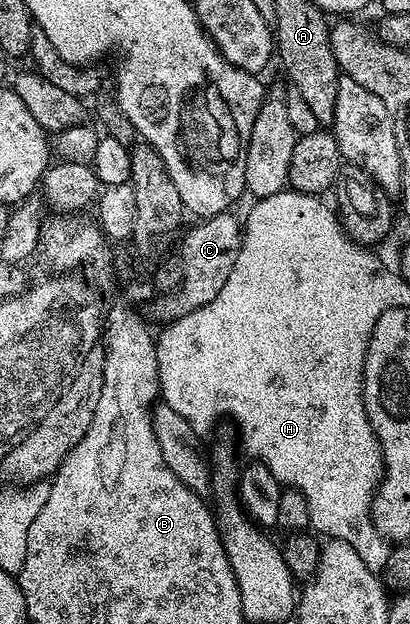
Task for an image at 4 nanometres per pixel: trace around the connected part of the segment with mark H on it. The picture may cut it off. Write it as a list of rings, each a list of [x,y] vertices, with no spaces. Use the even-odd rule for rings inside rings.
[[[286,190],[284,192],[276,192],[270,196],[262,196],[256,201],[257,205],[250,210],[249,217],[244,217],[241,249],[235,258],[235,266],[231,266],[231,275],[228,276],[226,284],[223,285],[223,290],[219,290],[219,294],[215,294],[215,298],[211,298],[211,302],[207,302],[207,306],[199,306],[199,310],[195,310],[183,318],[174,320],[171,324],[164,325],[164,327],[160,329],[161,336],[159,332],[159,335],[156,337],[157,362],[161,366],[161,390],[159,396],[164,404],[175,410],[180,417],[185,418],[198,434],[204,434],[204,432],[211,431],[213,423],[215,423],[220,416],[230,416],[230,418],[237,423],[238,430],[241,431],[241,444],[245,447],[245,452],[249,455],[249,458],[252,458],[256,461],[256,463],[267,466],[267,470],[271,470],[271,474],[275,476],[282,486],[285,488],[293,488],[296,492],[301,492],[303,494],[303,498],[307,498],[309,528],[312,529],[314,533],[322,534],[321,532],[326,532],[326,537],[336,538],[343,542],[347,542],[347,546],[351,546],[351,550],[355,550],[355,554],[359,554],[359,558],[363,558],[363,562],[367,565],[367,570],[371,570],[372,572],[379,574],[387,566],[387,558],[391,551],[390,541],[381,536],[377,527],[374,526],[372,513],[373,495],[377,492],[377,488],[381,484],[381,477],[385,474],[385,459],[381,453],[381,447],[377,441],[375,430],[367,418],[365,399],[363,398],[363,386],[365,385],[365,359],[367,358],[367,346],[369,345],[371,334],[375,330],[375,322],[379,322],[379,318],[384,312],[391,310],[389,306],[389,274],[392,272],[393,268],[391,267],[388,272],[385,272],[385,269],[390,265],[386,263],[384,259],[380,260],[380,258],[373,253],[376,251],[370,250],[364,244],[356,244],[354,240],[346,234],[345,228],[340,224],[336,211],[334,211],[330,205],[328,208],[328,206],[321,200],[324,199],[322,199],[320,195],[308,196],[306,192]]]

